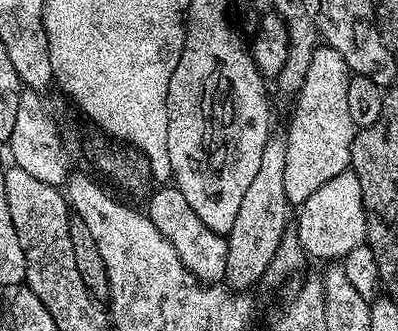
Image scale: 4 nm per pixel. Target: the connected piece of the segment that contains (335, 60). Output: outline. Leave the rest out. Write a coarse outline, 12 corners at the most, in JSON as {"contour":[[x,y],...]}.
{"contour":[[316,45],[285,133],[285,196],[302,204],[351,164],[352,75]]}

